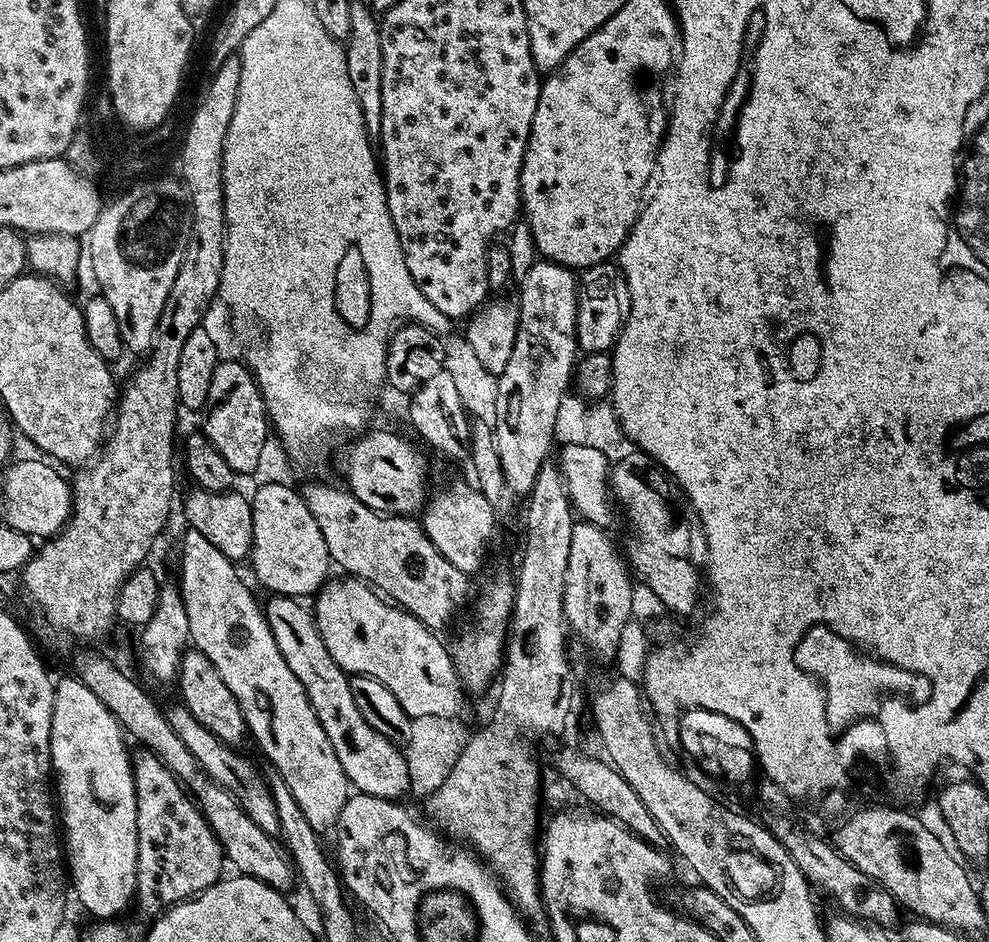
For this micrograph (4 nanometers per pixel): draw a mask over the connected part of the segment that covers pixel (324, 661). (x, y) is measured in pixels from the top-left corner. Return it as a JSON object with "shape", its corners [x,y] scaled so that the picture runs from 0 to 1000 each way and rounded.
{"shape":[[[278,631],[270,634],[271,642],[265,649],[271,657],[273,673],[277,673],[277,682],[281,682],[281,690],[285,690],[285,699],[289,699],[289,707],[297,711],[297,720],[305,724],[309,737],[313,741],[313,749],[317,749],[317,758],[322,766],[326,766],[326,775],[330,775],[330,783],[334,783],[334,792],[338,792],[338,800],[342,800],[342,809],[346,809],[346,817],[350,817],[353,833],[365,845],[377,845],[387,849],[399,850],[414,840],[414,823],[412,805],[396,787],[391,786],[378,771],[366,762],[362,749],[358,749],[358,737],[354,737],[354,718],[347,713],[334,699],[334,690],[326,682],[326,675],[320,668],[320,657],[314,649],[306,645],[302,636]]]}

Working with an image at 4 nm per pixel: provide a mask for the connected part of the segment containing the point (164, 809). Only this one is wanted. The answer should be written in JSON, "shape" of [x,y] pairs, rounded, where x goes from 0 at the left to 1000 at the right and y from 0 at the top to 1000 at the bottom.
{"shape":[[[138,803],[133,813],[133,825],[138,835],[138,880],[140,881],[140,915],[138,916],[137,959],[151,975],[167,966],[209,947],[229,923],[226,900],[220,894],[216,881],[202,863],[202,856],[188,840],[187,833],[162,809],[158,803]]]}

